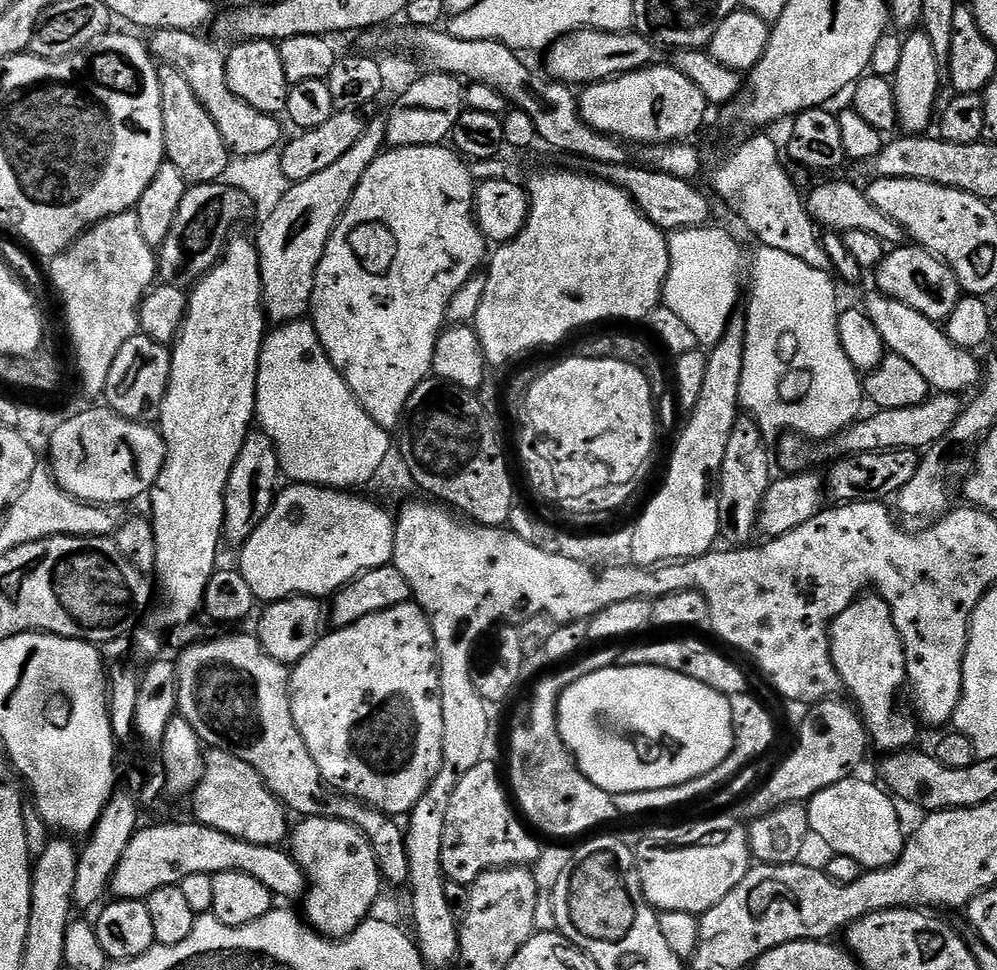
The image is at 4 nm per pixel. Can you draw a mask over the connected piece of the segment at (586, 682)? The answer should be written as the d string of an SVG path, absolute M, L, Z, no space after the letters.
M635 664L625 668L613 666L611 668L603 668L597 672L591 672L585 676L579 676L577 680L571 681L567 686L569 688L565 692L561 691L559 693L558 730L560 732L560 742L568 749L581 774L585 775L594 786L613 794L662 790L663 788L682 786L691 780L697 780L699 776L714 770L714 766L721 764L730 754L730 750L736 741L736 731L734 730L732 715L730 714L728 697L720 693L719 687L711 688L702 682L694 682L694 678L686 678L686 674L678 674L674 670L655 668L645 664Z

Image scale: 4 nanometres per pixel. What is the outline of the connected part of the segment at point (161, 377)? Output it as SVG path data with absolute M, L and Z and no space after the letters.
M143 334L132 336L118 350L118 358L114 358L114 366L110 366L110 374L106 378L102 396L106 398L107 407L122 418L133 420L139 424L152 424L159 421L162 402L166 398L166 390L170 382L170 366L172 353L169 345L154 342L154 338Z

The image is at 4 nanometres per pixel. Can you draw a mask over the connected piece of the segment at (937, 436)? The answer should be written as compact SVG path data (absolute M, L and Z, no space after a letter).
M936 394L927 400L923 400L918 406L906 406L905 408L882 408L873 411L873 416L869 420L861 419L859 422L847 427L839 436L835 437L832 442L813 442L805 437L797 436L795 434L783 435L779 442L780 445L775 445L774 456L780 464L784 467L783 471L788 474L795 474L811 469L812 464L816 464L819 460L824 460L827 456L832 456L836 452L836 448L832 444L837 444L844 454L857 454L863 452L890 452L896 449L914 448L917 450L927 450L932 445L938 443L944 435L951 430L954 422L960 416L962 411L962 400L956 394Z

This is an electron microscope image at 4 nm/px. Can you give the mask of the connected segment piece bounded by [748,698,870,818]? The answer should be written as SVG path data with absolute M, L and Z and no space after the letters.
M833 698L821 700L819 704L811 705L807 709L807 715L798 728L800 737L796 740L796 749L773 770L772 777L749 798L749 817L764 816L767 812L772 812L787 804L804 804L811 800L814 794L834 786L834 782L849 779L855 773L852 771L863 762L864 755L870 752L870 737L859 711L851 703L848 704L843 704L840 698Z

